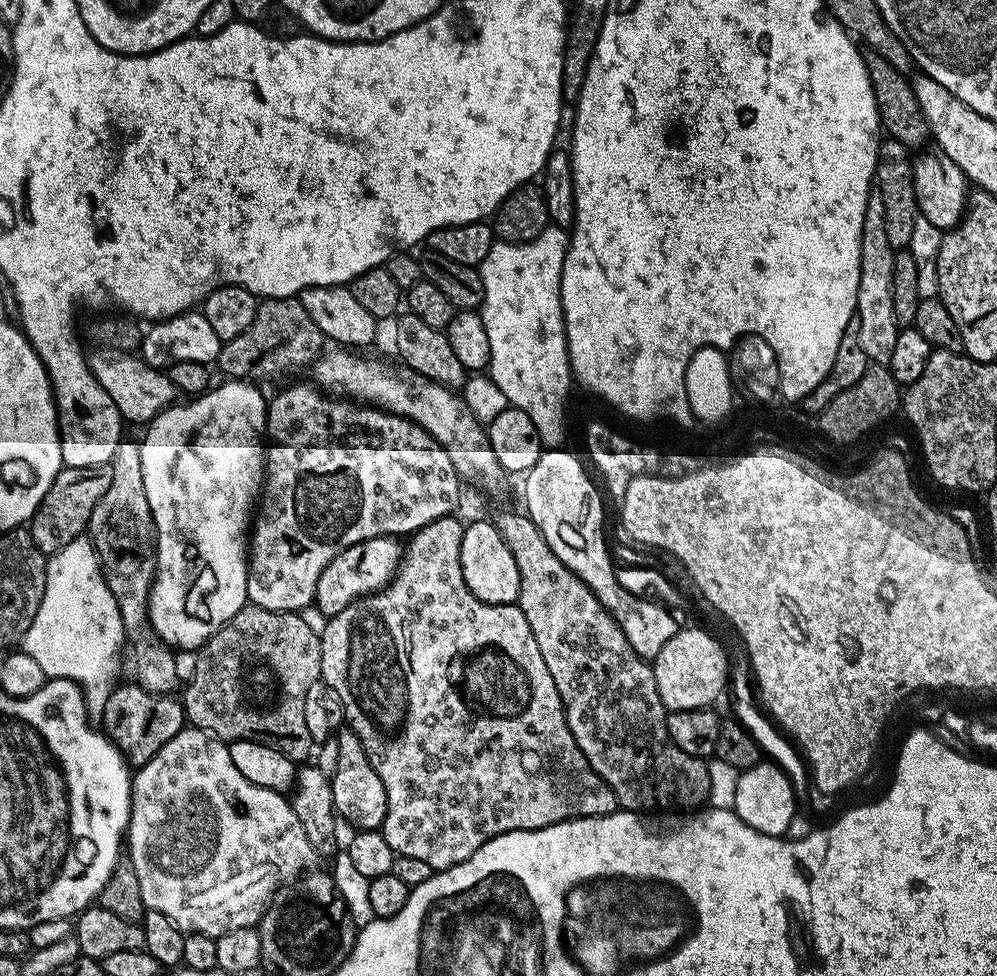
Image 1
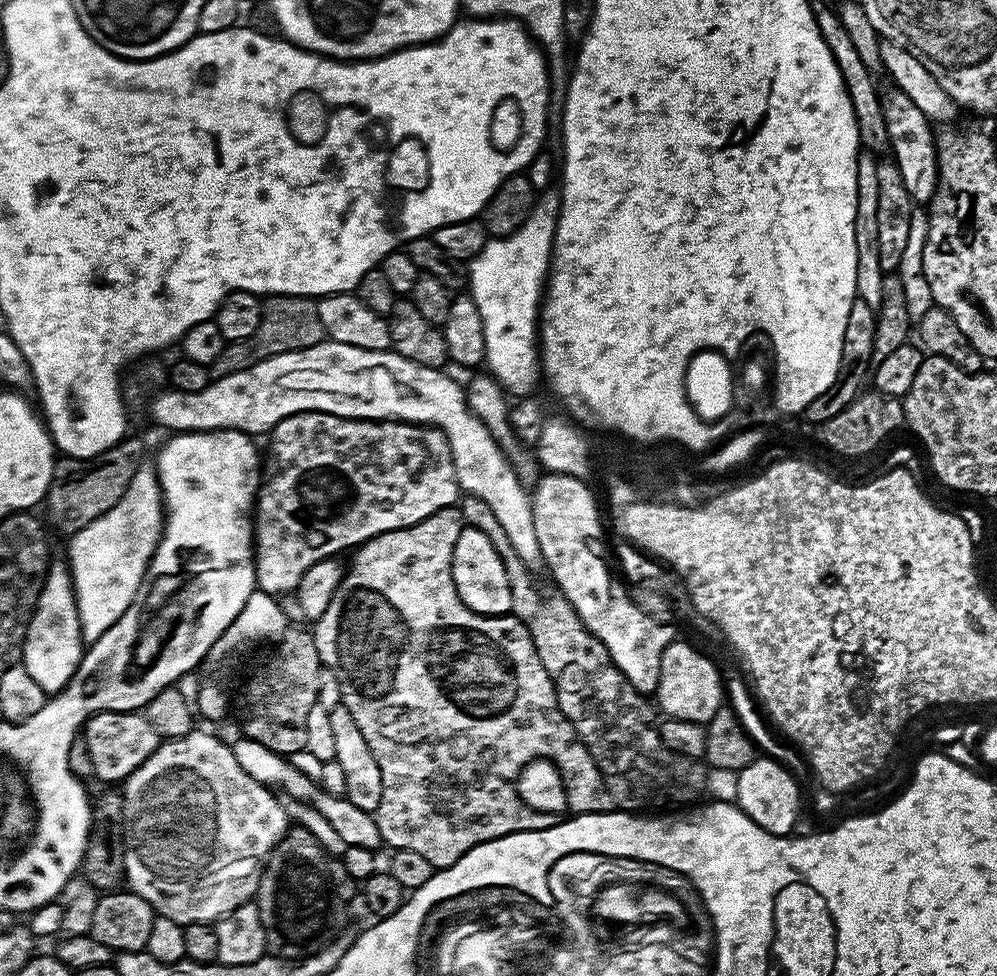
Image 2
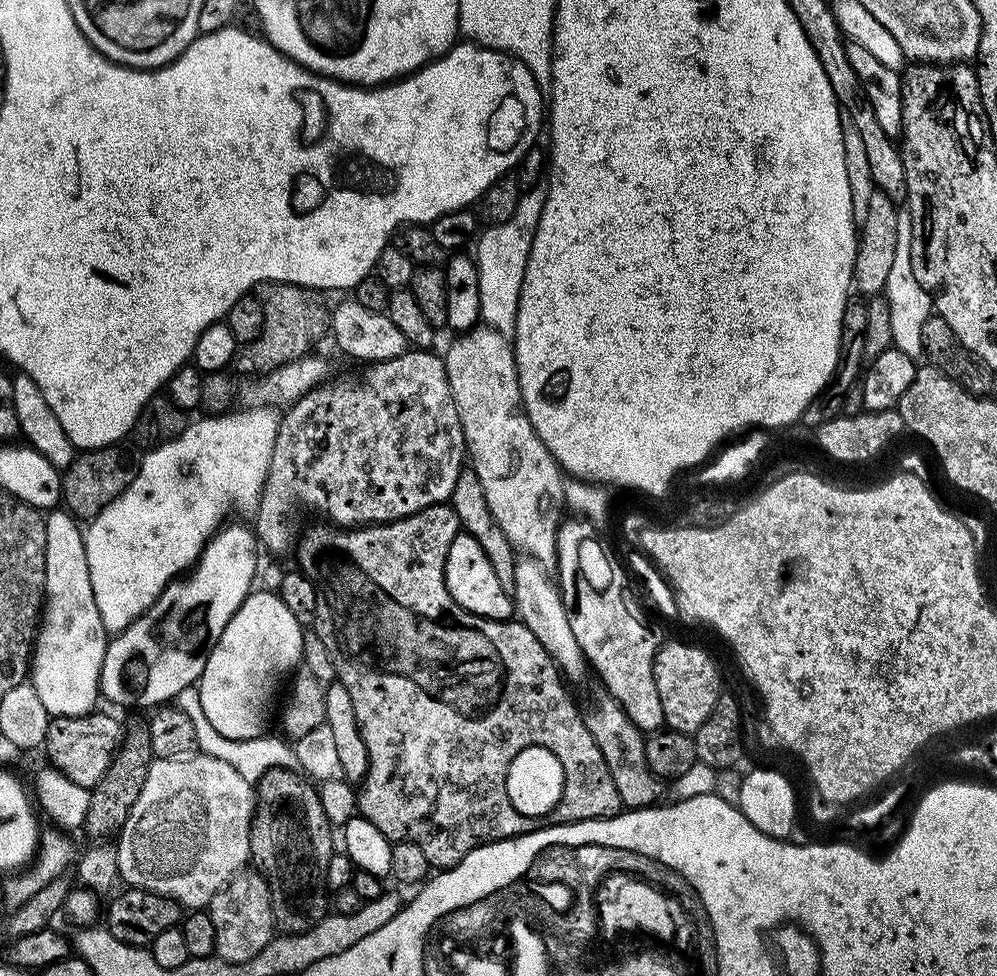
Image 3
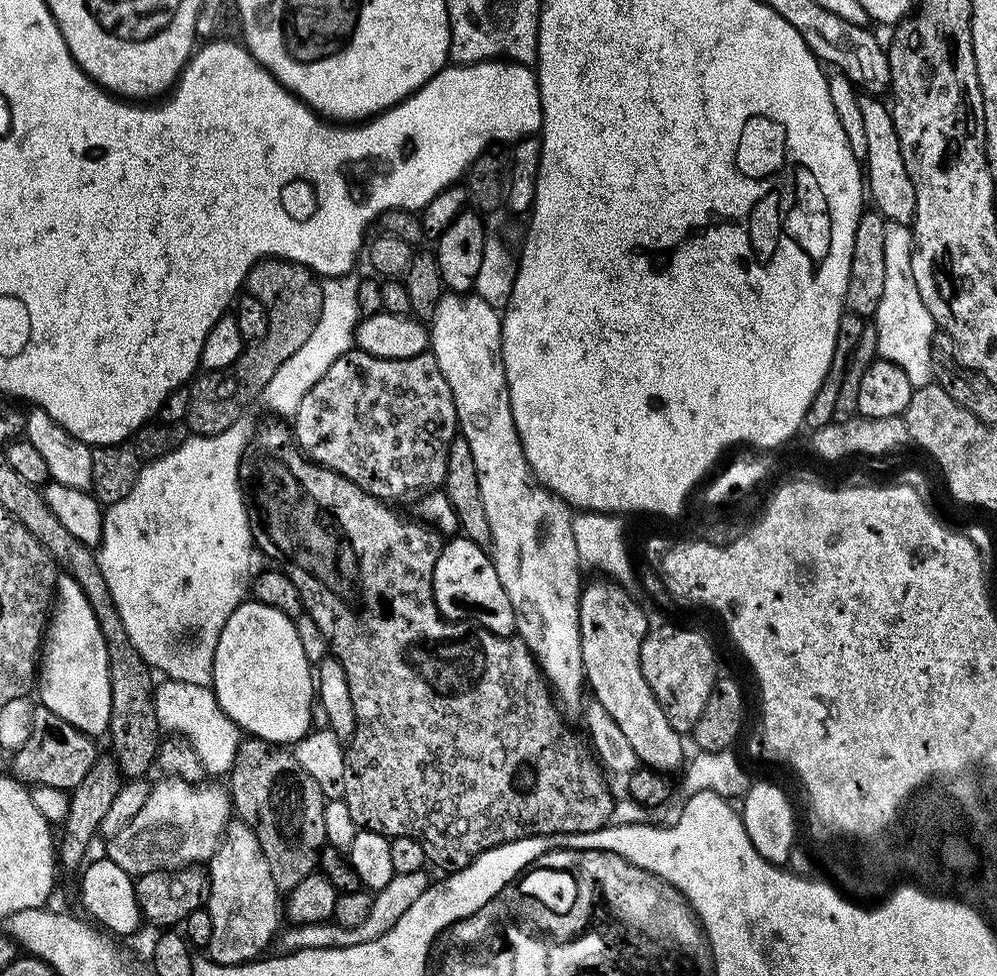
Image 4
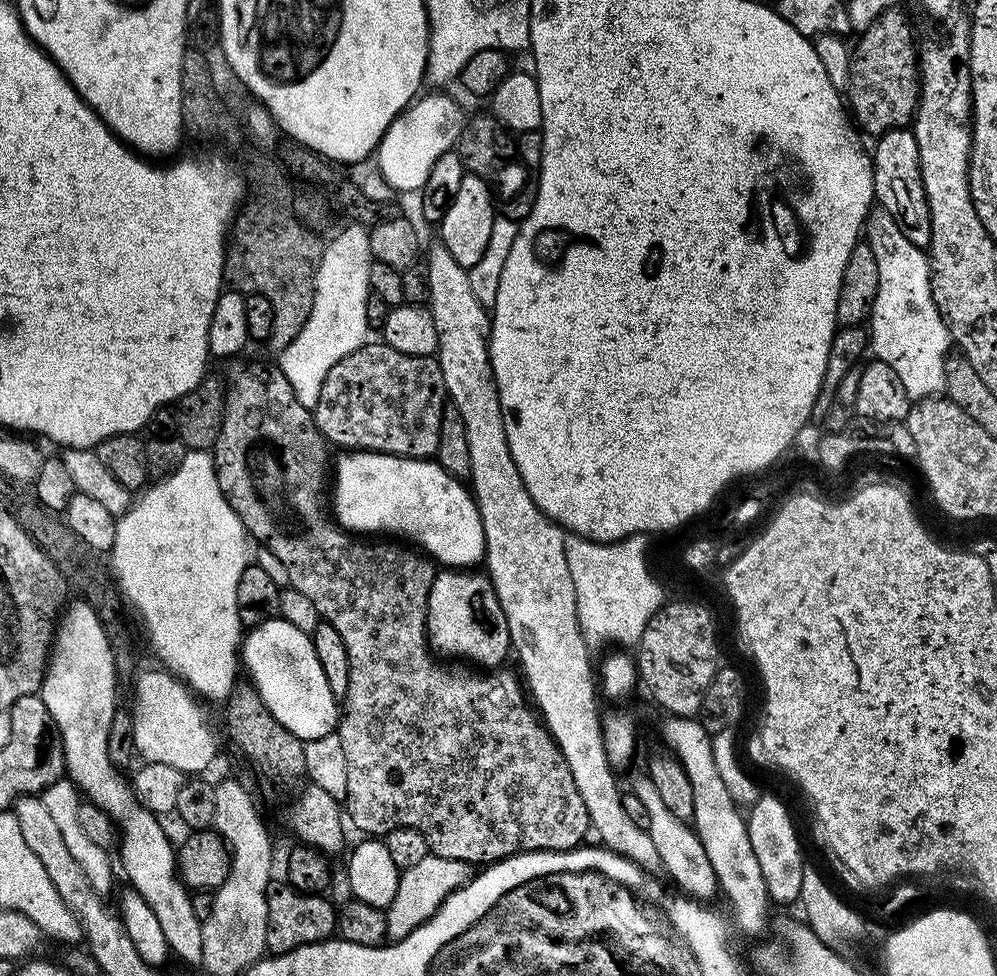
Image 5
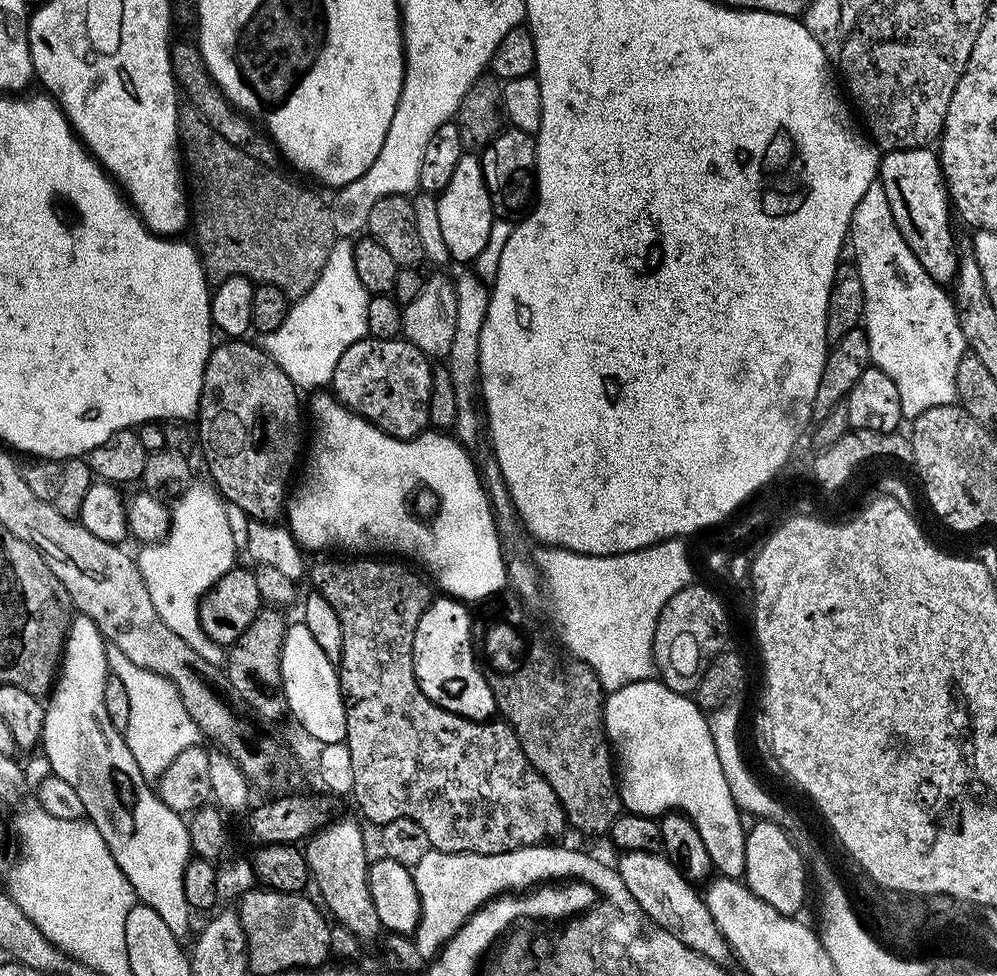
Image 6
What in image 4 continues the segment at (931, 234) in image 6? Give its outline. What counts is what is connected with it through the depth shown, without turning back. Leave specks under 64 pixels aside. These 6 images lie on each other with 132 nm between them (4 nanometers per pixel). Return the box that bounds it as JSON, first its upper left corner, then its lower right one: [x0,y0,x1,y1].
[861,94,916,225]

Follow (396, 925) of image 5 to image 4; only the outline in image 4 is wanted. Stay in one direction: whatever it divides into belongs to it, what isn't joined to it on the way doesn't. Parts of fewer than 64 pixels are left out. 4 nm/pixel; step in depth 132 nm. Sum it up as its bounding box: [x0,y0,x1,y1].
[278,870,430,953]

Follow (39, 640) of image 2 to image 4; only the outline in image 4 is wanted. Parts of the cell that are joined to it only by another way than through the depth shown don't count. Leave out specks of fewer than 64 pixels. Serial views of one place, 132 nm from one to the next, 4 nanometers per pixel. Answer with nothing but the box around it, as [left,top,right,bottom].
[38,576,110,738]

